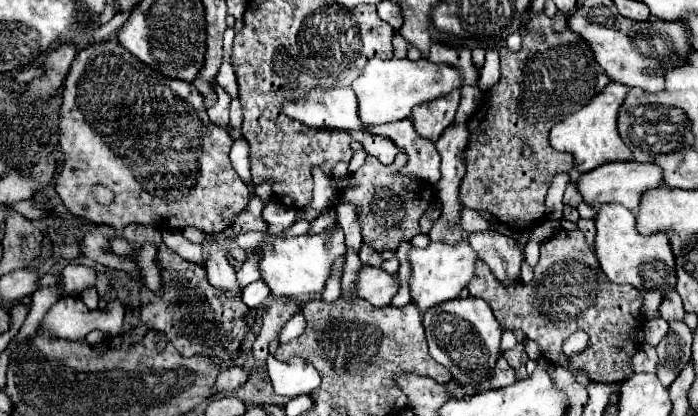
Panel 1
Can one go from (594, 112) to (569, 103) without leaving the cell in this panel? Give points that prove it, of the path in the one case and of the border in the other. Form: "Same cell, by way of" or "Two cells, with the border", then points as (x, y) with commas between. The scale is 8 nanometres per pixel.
Two cells, with the border (554, 126), (554, 124), (565, 120), (568, 116), (575, 114), (580, 108), (589, 104), (606, 87)

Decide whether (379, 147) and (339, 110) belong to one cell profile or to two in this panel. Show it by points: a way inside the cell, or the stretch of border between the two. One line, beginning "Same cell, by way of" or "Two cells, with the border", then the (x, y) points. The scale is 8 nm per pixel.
Two cells, with the border (317, 128), (329, 127), (330, 129), (360, 129), (365, 131)

